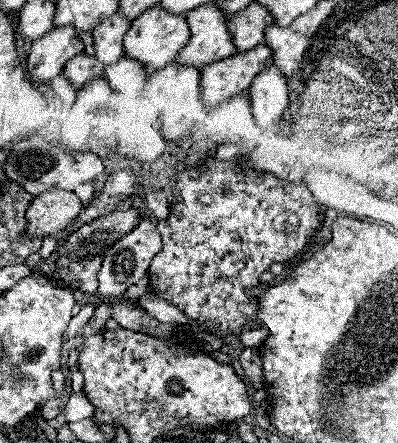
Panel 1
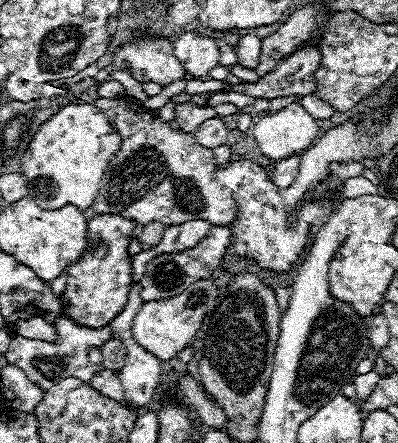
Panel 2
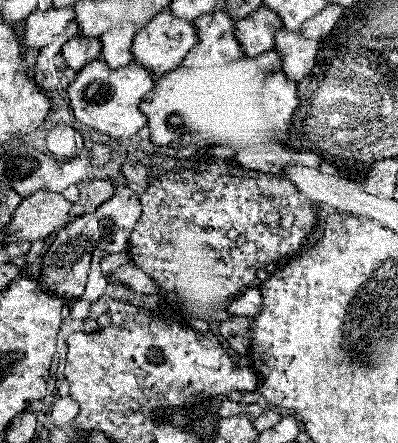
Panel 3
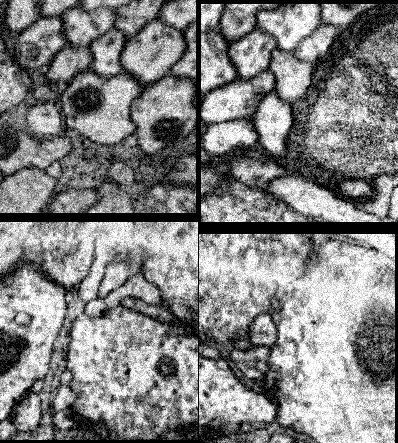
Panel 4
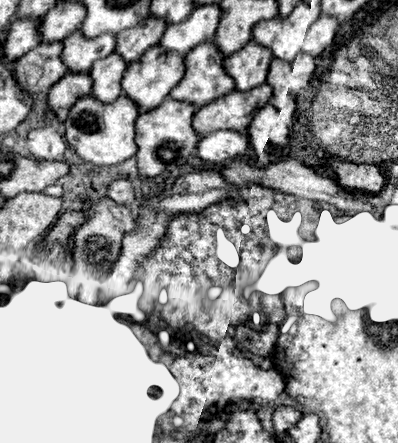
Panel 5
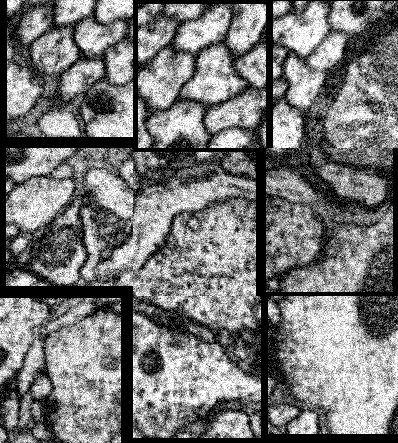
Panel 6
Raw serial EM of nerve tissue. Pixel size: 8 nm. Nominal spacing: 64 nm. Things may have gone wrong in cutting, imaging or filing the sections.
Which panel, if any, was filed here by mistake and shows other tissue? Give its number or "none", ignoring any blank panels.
2

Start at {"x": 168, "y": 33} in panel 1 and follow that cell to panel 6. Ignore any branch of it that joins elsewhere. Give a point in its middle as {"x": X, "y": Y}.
{"x": 160, "y": 85}

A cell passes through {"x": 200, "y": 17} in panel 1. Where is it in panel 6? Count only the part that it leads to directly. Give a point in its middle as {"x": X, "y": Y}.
{"x": 214, "y": 83}

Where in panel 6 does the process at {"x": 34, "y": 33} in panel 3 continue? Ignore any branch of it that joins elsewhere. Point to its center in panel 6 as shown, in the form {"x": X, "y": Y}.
{"x": 36, "y": 22}

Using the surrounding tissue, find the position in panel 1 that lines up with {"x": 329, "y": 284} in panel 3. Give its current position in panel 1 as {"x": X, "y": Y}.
{"x": 336, "y": 287}

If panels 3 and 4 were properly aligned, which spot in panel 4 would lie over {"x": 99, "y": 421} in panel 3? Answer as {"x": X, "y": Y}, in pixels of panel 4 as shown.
{"x": 103, "y": 405}

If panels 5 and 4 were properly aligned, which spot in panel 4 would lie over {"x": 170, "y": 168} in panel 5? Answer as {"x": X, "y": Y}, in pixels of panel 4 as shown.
{"x": 167, "y": 149}

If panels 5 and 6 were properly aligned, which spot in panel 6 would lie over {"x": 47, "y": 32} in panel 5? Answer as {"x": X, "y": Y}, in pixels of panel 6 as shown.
{"x": 62, "y": 11}

